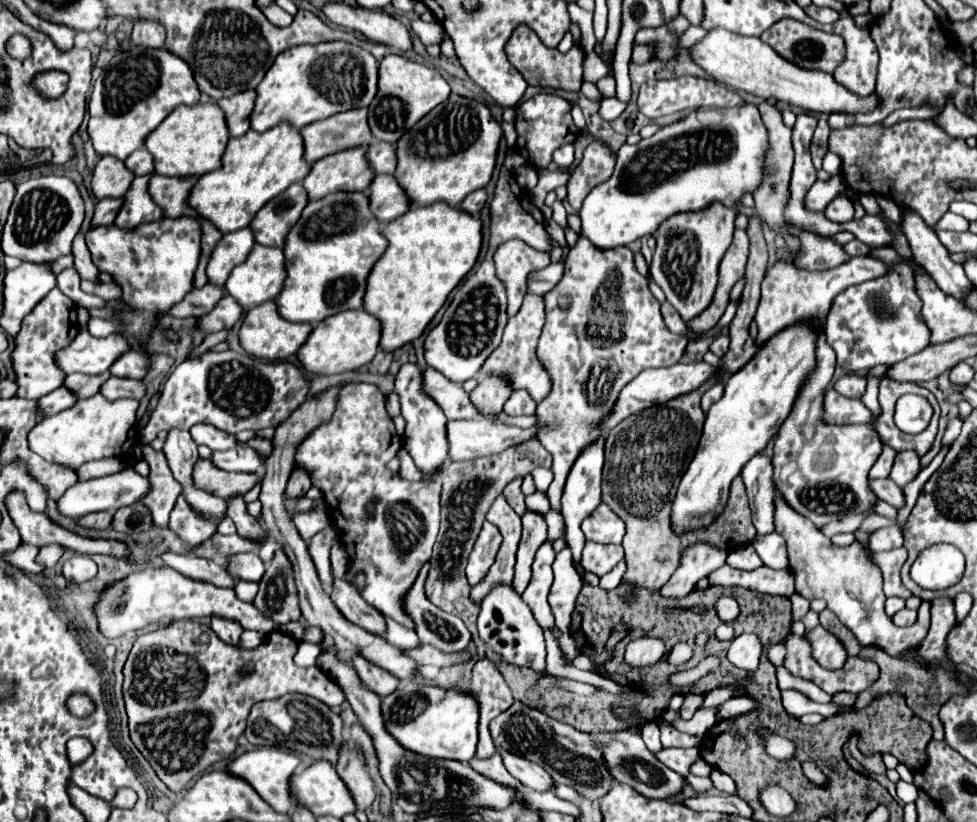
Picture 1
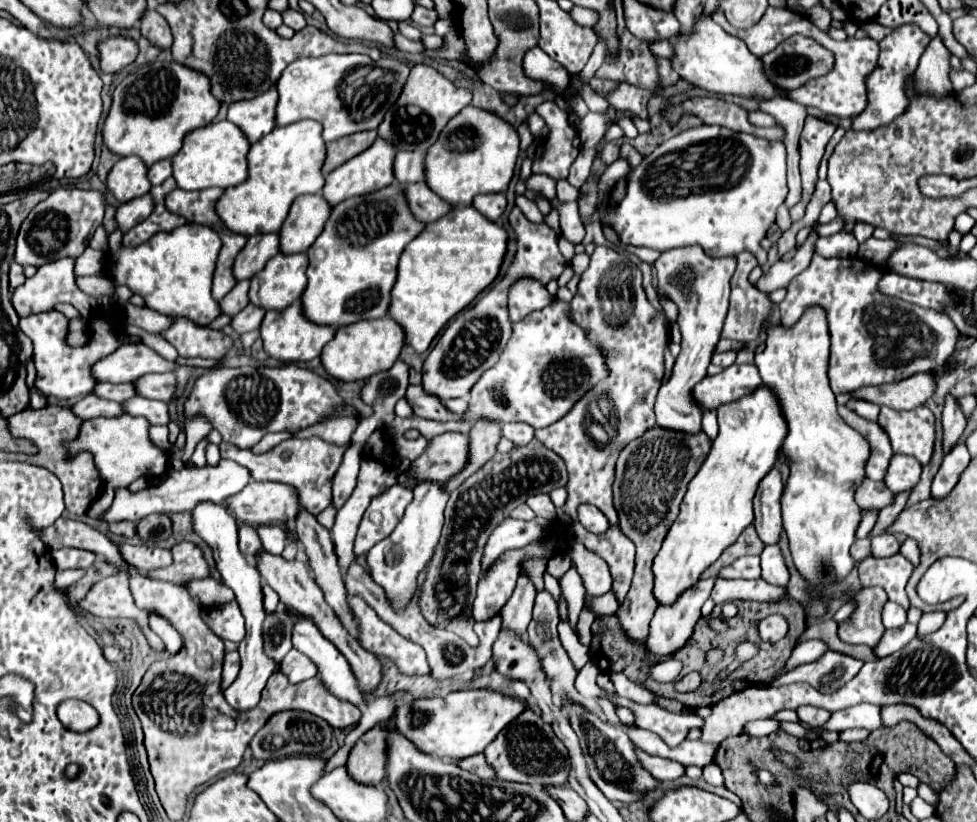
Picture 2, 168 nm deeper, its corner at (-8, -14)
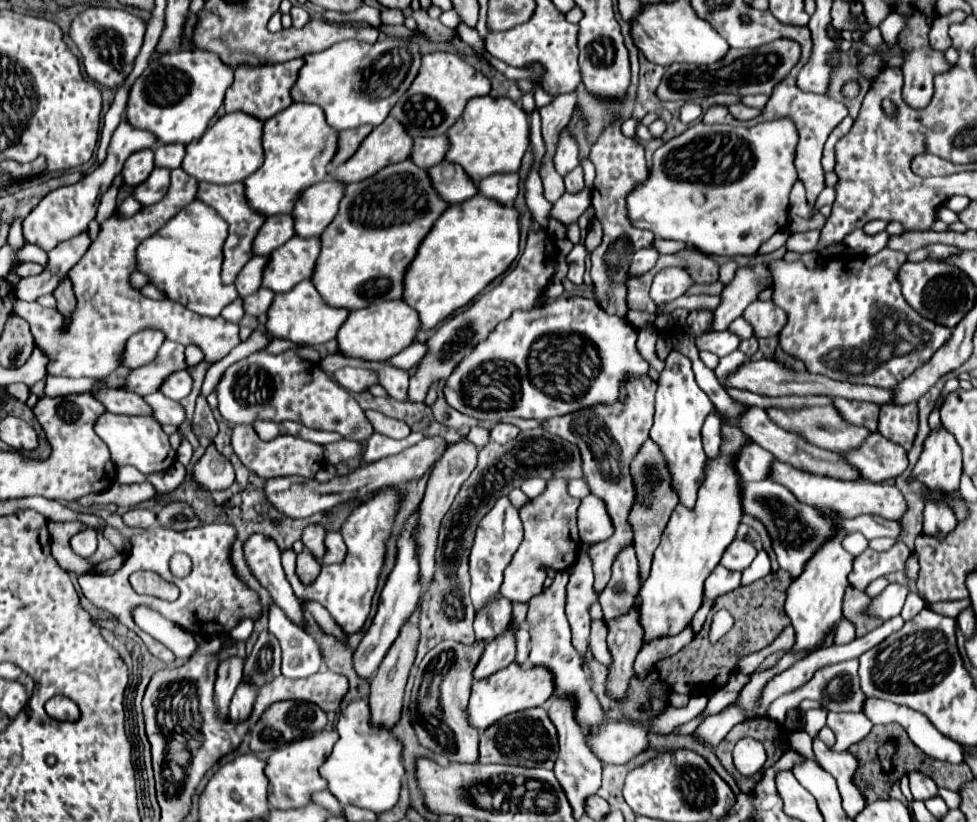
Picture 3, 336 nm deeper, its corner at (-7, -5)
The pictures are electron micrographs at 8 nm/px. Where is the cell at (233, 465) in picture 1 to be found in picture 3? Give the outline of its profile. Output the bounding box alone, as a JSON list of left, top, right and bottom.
[189,445,235,491]

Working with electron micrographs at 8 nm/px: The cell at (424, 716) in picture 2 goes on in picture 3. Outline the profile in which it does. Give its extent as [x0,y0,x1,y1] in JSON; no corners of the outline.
[467,663,555,731]

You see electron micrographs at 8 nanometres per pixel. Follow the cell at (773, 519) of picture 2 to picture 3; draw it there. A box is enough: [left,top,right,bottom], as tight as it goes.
[735,443,775,483]

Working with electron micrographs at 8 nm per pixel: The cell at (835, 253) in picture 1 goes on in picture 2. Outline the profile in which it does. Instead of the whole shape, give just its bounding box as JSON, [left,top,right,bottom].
[778,256,958,394]

